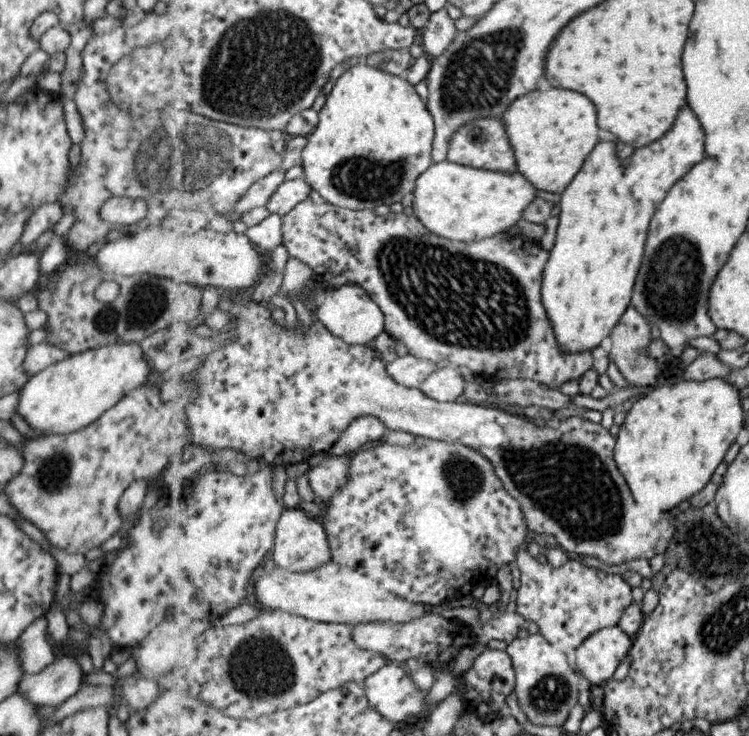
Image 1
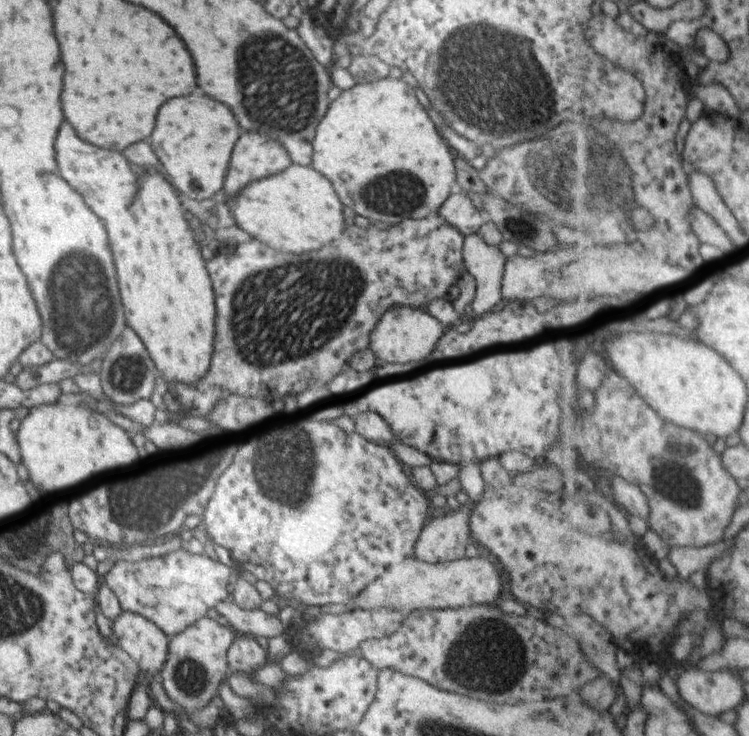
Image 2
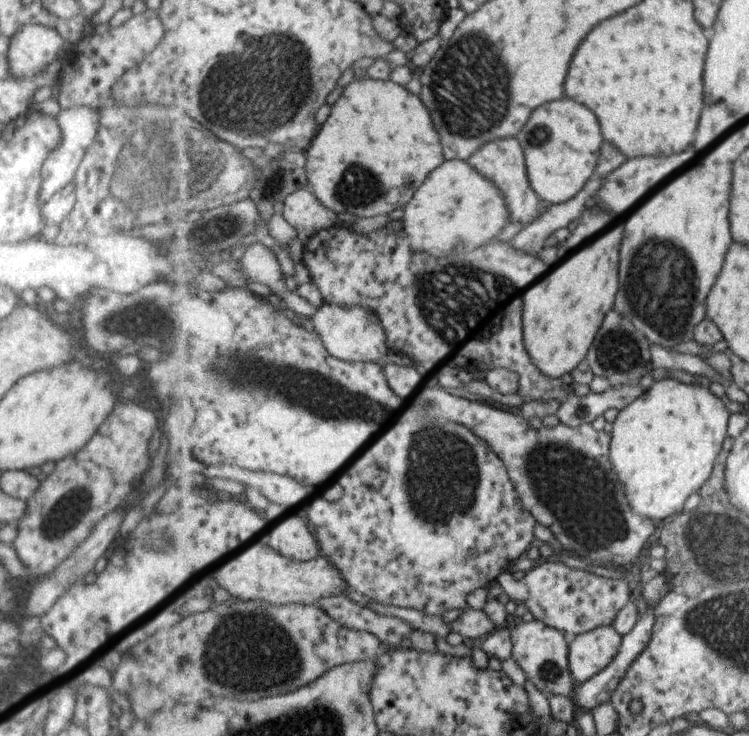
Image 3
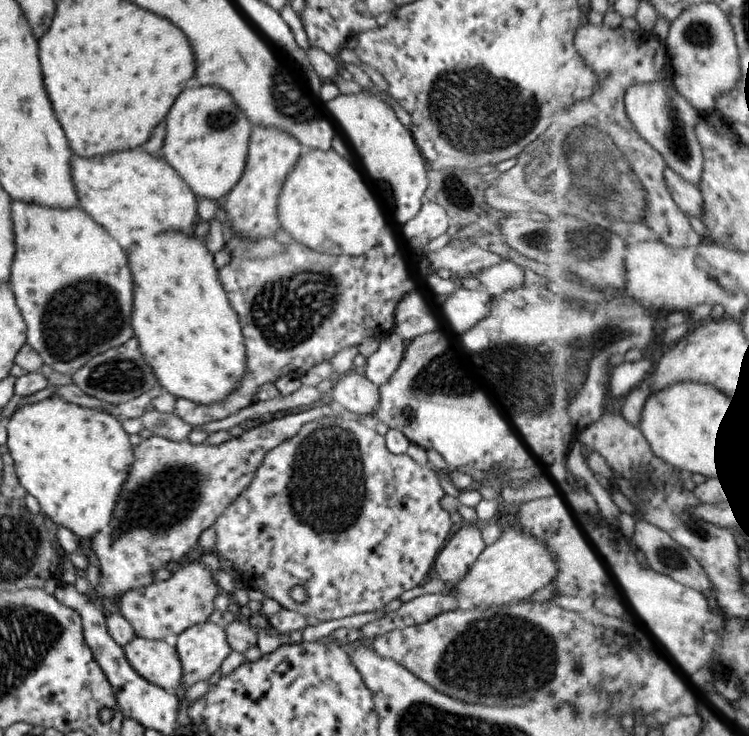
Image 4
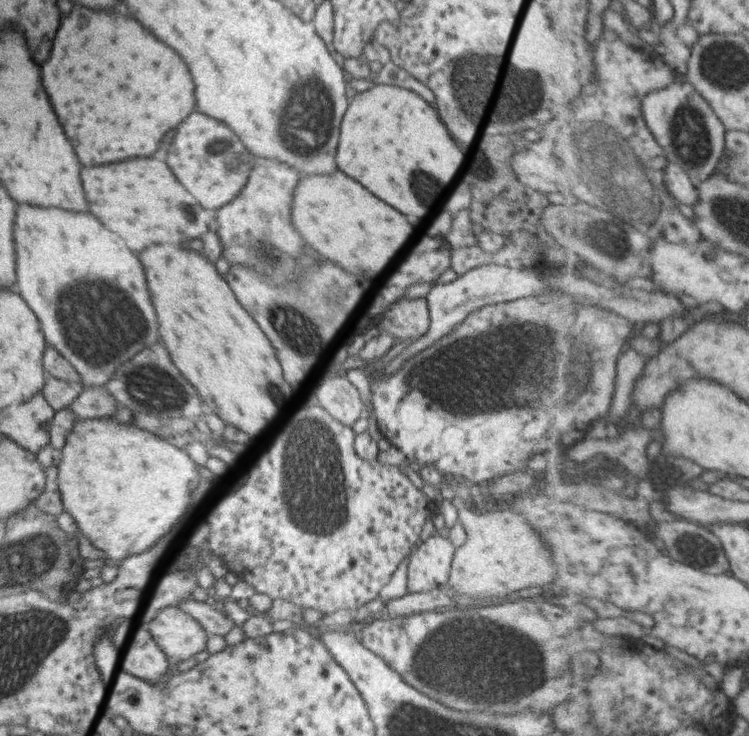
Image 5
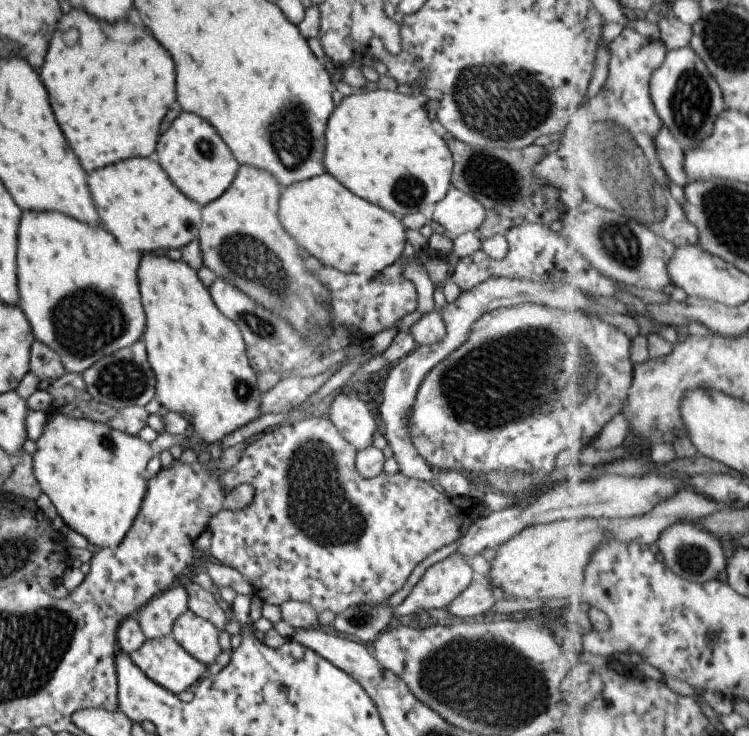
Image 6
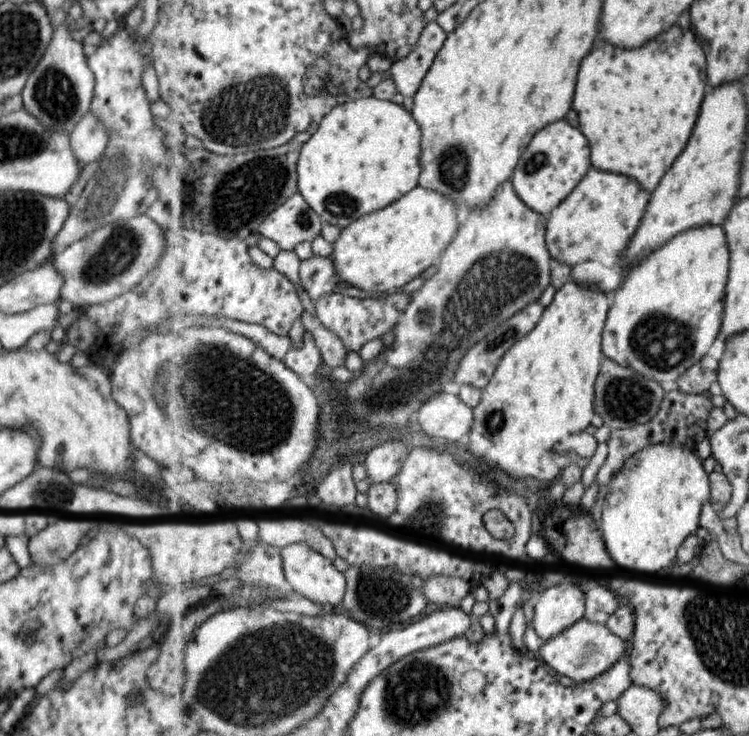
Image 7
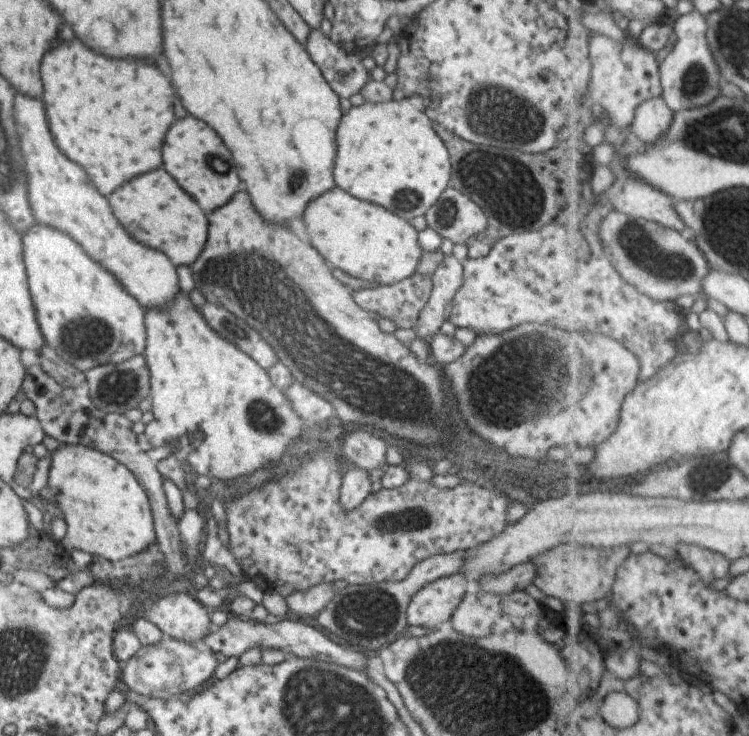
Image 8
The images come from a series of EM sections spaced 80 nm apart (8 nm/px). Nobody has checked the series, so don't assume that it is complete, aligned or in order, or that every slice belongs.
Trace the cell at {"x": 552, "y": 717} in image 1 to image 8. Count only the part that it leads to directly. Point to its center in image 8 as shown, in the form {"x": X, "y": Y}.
{"x": 180, "y": 617}

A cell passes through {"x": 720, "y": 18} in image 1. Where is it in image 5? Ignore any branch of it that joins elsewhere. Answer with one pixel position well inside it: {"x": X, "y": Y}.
{"x": 15, "y": 136}

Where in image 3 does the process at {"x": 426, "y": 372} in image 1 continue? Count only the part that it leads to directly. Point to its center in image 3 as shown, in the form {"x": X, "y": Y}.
{"x": 406, "y": 383}

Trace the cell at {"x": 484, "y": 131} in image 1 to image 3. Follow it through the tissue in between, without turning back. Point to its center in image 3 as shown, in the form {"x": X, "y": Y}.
{"x": 502, "y": 163}

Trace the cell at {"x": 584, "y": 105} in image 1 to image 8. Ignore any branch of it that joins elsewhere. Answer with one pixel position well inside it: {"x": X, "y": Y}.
{"x": 192, "y": 154}

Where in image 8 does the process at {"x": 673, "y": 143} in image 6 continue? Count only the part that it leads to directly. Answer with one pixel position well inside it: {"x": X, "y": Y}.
{"x": 653, "y": 118}

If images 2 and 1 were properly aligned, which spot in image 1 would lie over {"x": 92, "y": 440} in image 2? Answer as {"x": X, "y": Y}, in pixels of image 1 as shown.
{"x": 662, "y": 419}

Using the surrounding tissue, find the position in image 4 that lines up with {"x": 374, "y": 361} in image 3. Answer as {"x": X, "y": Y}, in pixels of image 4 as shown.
{"x": 403, "y": 338}

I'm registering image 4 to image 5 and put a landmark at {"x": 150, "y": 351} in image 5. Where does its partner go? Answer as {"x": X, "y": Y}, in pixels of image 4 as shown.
{"x": 125, "y": 351}

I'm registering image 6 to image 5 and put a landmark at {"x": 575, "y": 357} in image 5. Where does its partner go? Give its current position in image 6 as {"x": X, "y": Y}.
{"x": 584, "y": 358}

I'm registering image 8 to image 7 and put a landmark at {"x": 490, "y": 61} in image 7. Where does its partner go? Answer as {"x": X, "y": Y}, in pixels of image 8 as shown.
{"x": 258, "y": 59}

